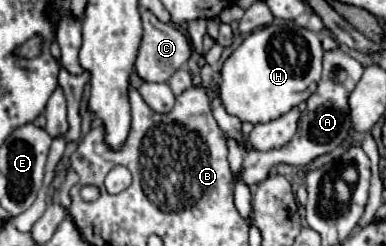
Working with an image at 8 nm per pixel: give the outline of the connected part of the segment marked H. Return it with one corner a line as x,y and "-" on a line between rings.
292,22
270,24
246,36
222,66
220,98
228,114
240,122
266,124
306,102
318,88
322,72
322,42
308,28

